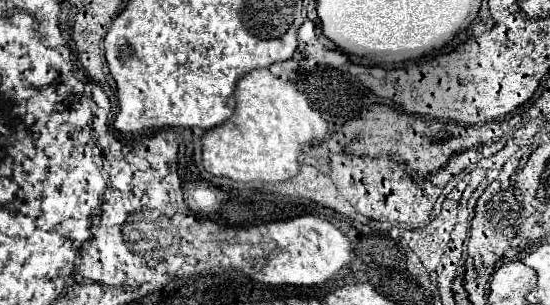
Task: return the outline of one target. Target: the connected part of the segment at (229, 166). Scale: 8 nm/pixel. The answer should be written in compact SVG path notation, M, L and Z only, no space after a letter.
M268 68L244 74L234 88L234 98L234 114L202 136L202 164L212 176L226 176L238 182L284 182L298 172L302 146L326 136L328 124L310 108L306 96L290 80L274 76Z

